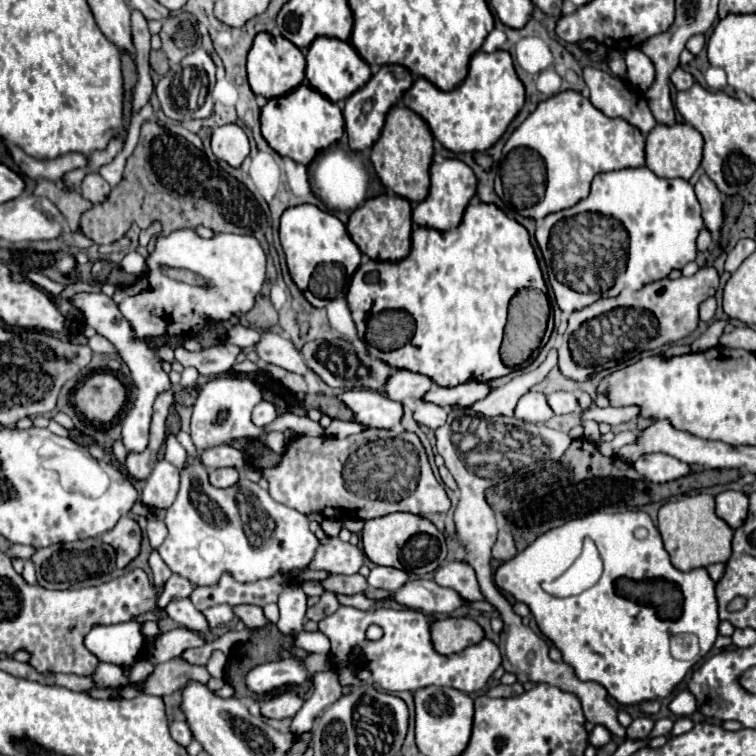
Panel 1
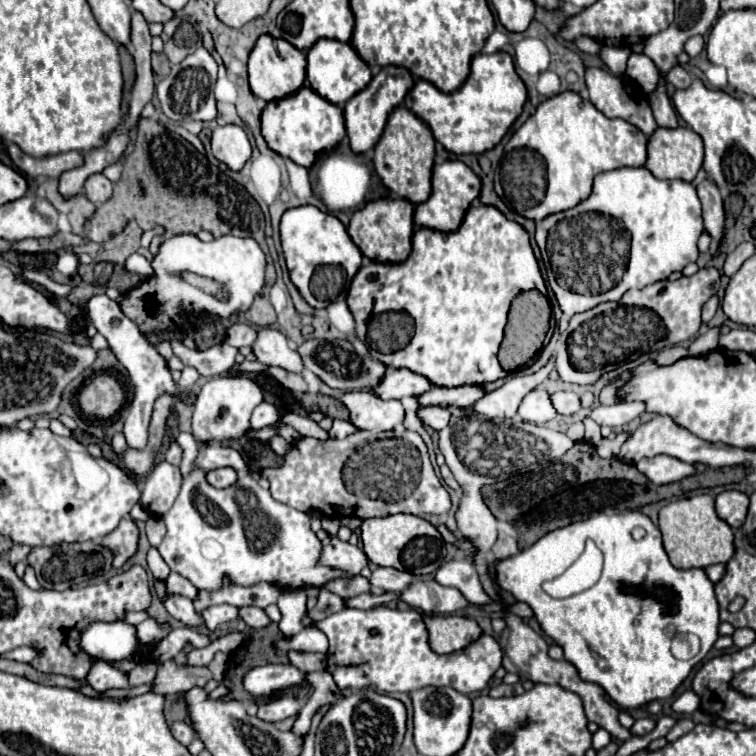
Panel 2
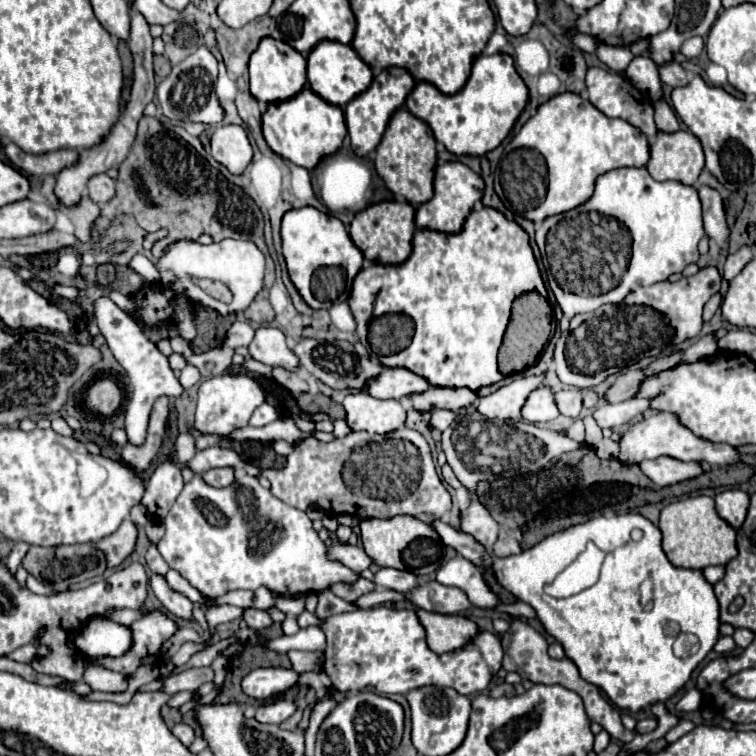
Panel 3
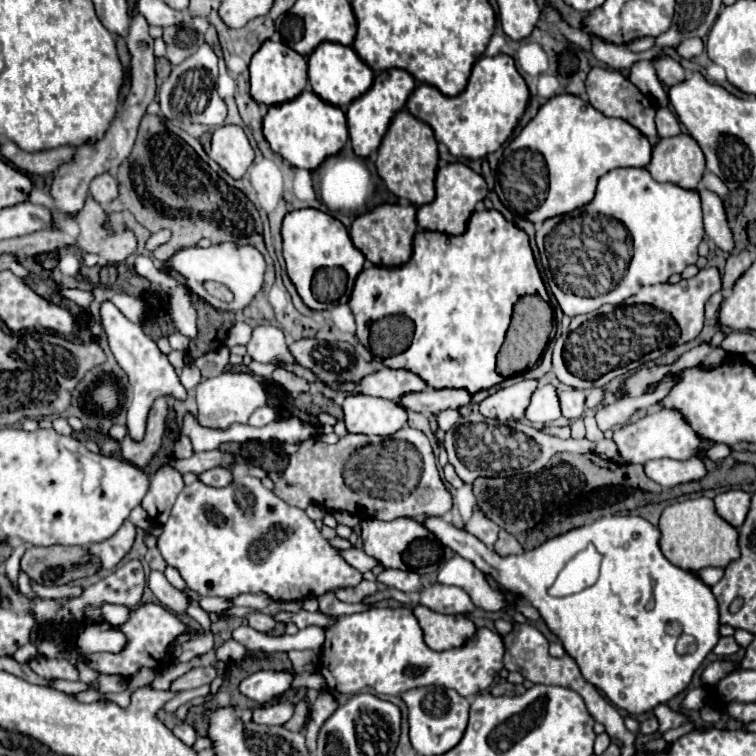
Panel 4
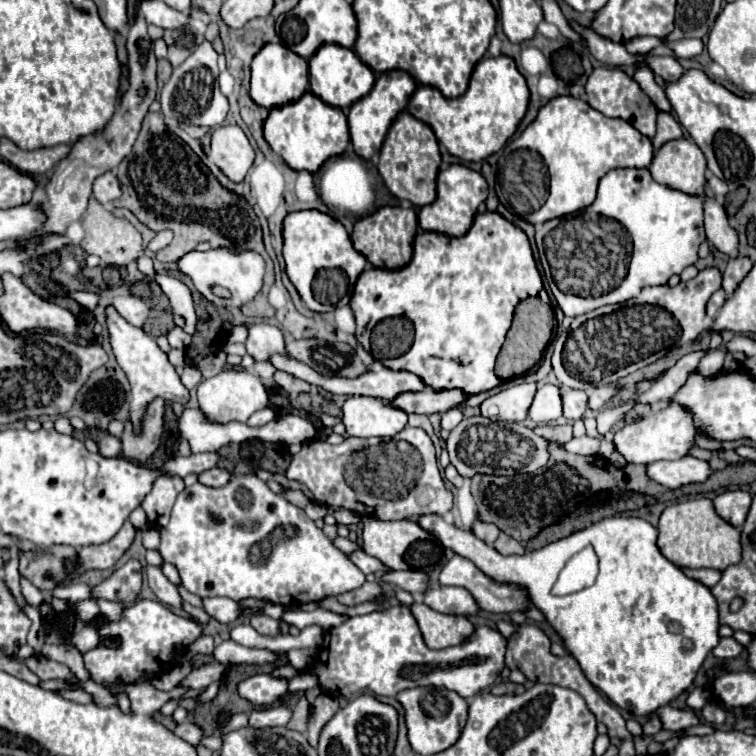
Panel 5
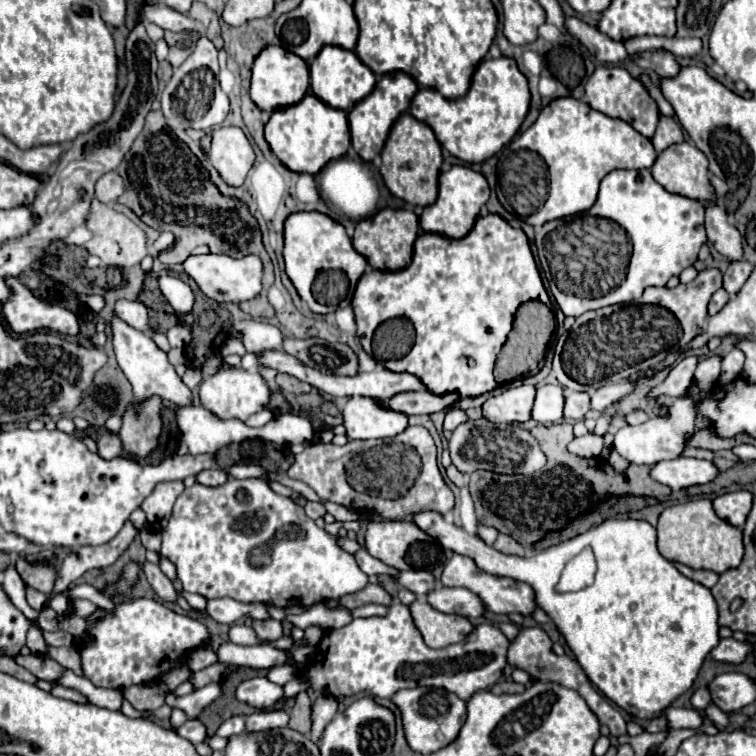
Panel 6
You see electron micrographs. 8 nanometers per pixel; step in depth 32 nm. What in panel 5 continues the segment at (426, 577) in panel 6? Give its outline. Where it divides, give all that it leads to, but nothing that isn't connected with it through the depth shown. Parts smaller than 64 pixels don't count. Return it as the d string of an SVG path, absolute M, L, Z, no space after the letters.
M388 570L382 574L382 580L398 586L406 592L410 592L414 596L414 602L422 602L422 594L426 590L426 574L424 572L416 572L416 570L408 570L408 572L398 572L398 570Z

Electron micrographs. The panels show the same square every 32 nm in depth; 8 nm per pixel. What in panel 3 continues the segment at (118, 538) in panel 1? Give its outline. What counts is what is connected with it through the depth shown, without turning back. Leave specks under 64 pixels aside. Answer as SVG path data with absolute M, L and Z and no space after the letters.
M126 518L116 532L112 532L110 536L102 538L96 544L96 548L104 550L104 554L108 558L108 568L118 568L134 552L136 536L138 536L138 530L136 530L134 522L130 518Z

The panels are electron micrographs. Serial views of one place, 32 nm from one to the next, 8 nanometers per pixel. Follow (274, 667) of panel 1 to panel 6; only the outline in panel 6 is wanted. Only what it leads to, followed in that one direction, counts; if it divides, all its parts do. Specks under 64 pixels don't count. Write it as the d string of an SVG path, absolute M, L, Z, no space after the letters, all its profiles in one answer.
M266 676L244 680L238 690L238 700L248 702L254 708L270 708L284 696L284 686L270 682Z

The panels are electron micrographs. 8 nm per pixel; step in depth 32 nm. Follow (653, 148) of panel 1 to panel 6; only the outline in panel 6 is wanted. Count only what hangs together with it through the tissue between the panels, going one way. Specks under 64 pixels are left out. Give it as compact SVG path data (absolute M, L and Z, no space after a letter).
M690 142L670 144L660 152L650 168L654 180L670 192L678 192L702 202L714 202L714 192L708 180L708 160Z

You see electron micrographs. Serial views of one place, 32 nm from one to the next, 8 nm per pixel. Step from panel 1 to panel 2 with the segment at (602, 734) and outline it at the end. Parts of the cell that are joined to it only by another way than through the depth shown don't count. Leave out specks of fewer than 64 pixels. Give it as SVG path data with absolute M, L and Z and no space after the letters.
M598 728L598 730L592 734L592 748L594 748L594 750L602 750L610 740L612 740L612 736L610 736L604 728Z

